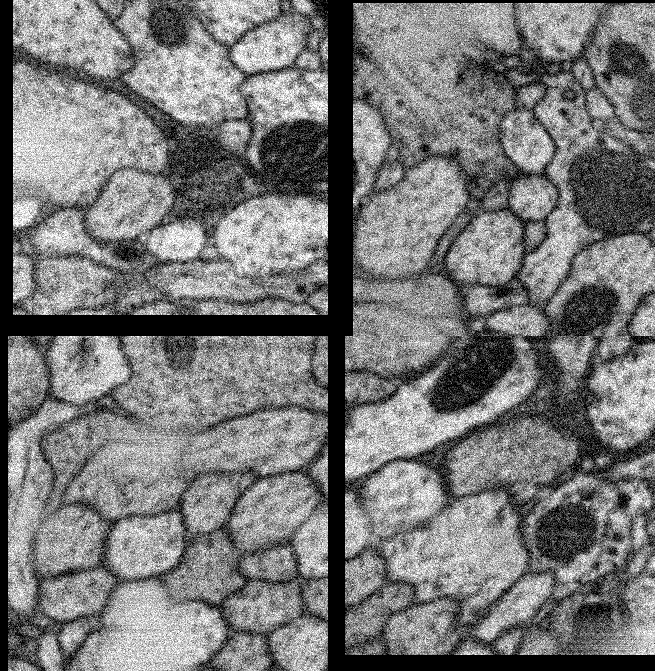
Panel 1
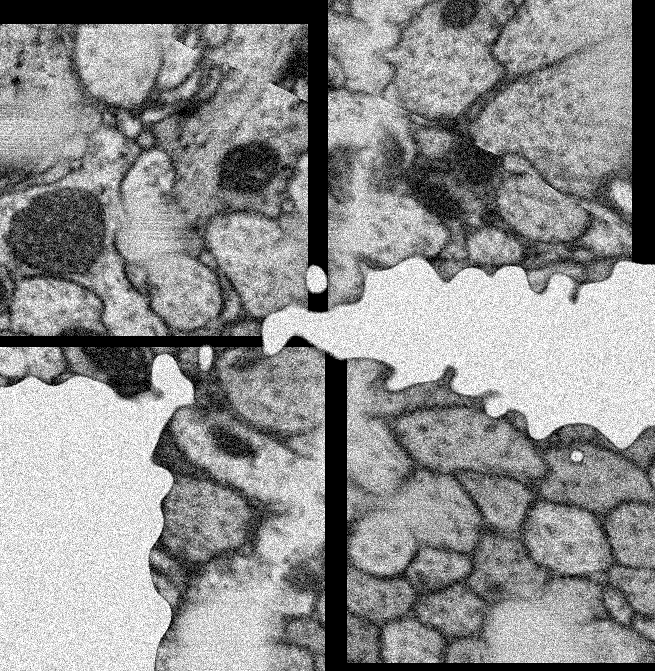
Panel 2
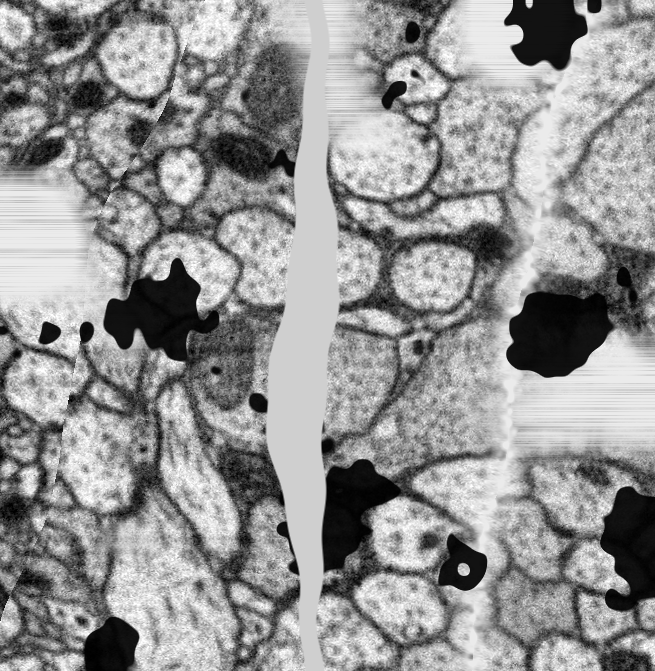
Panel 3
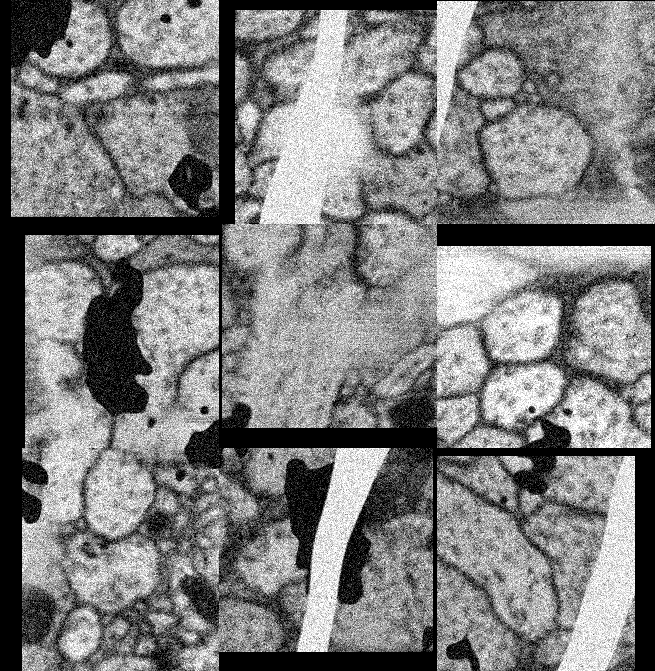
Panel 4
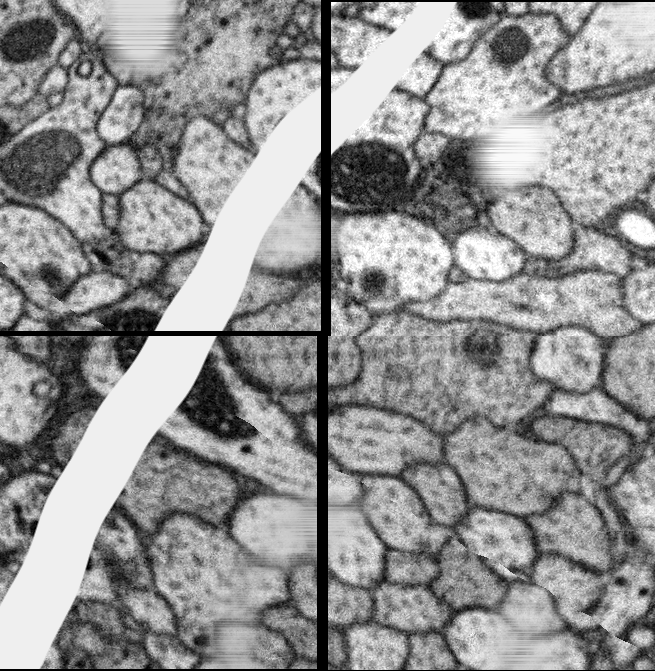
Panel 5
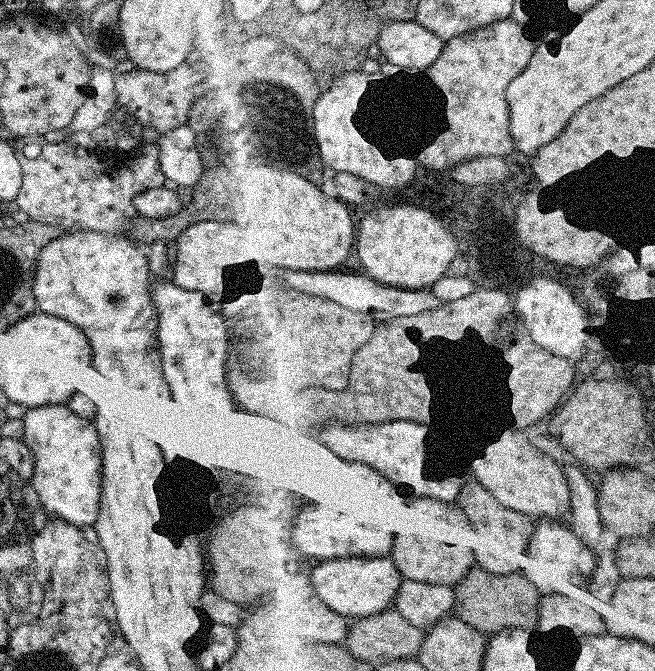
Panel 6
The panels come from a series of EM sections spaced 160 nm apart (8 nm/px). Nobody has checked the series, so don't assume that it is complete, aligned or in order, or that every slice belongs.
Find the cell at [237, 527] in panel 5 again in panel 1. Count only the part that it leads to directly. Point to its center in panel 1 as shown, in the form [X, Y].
[404, 487]

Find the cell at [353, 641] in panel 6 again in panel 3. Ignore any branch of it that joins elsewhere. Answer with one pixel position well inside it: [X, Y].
[435, 667]

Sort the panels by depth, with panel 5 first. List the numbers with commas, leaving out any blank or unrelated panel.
5, 1, 2, 6, 4, 3

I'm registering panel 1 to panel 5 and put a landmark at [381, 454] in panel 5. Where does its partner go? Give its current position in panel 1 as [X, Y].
[293, 445]

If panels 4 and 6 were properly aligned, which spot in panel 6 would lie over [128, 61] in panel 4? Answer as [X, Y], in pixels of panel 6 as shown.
[341, 272]

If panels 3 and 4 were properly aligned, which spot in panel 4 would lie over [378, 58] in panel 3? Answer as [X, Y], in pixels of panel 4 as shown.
[534, 57]

